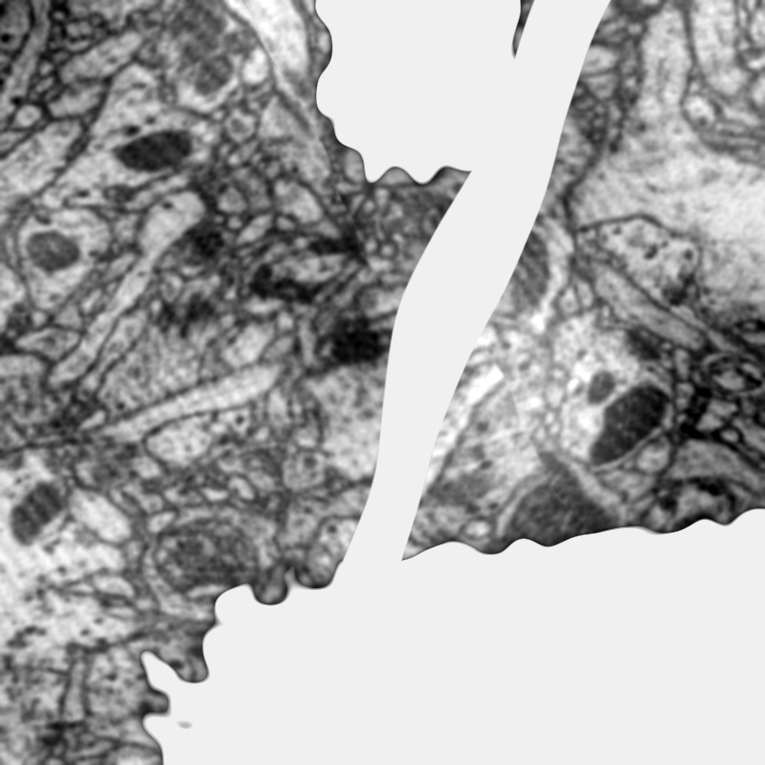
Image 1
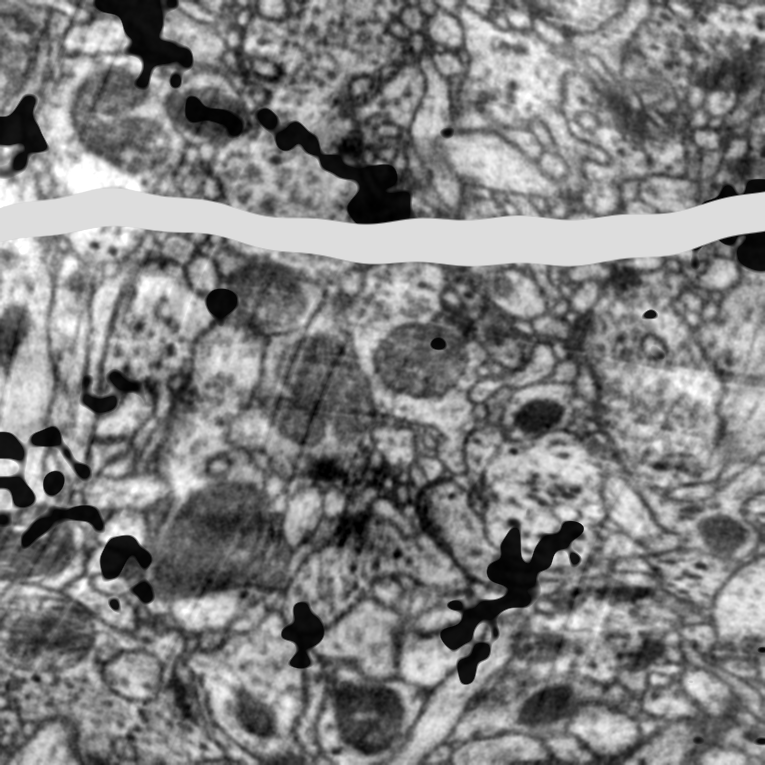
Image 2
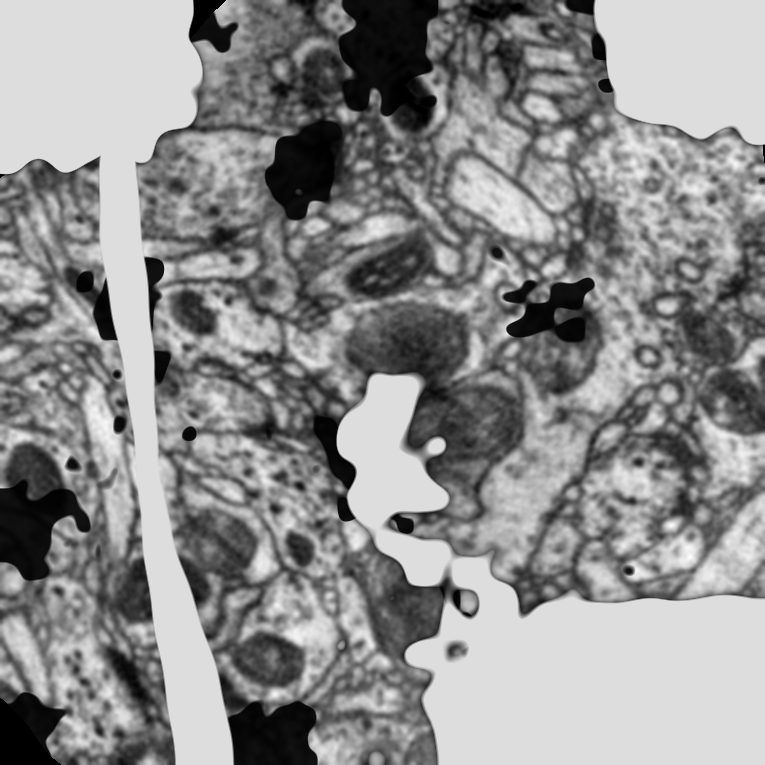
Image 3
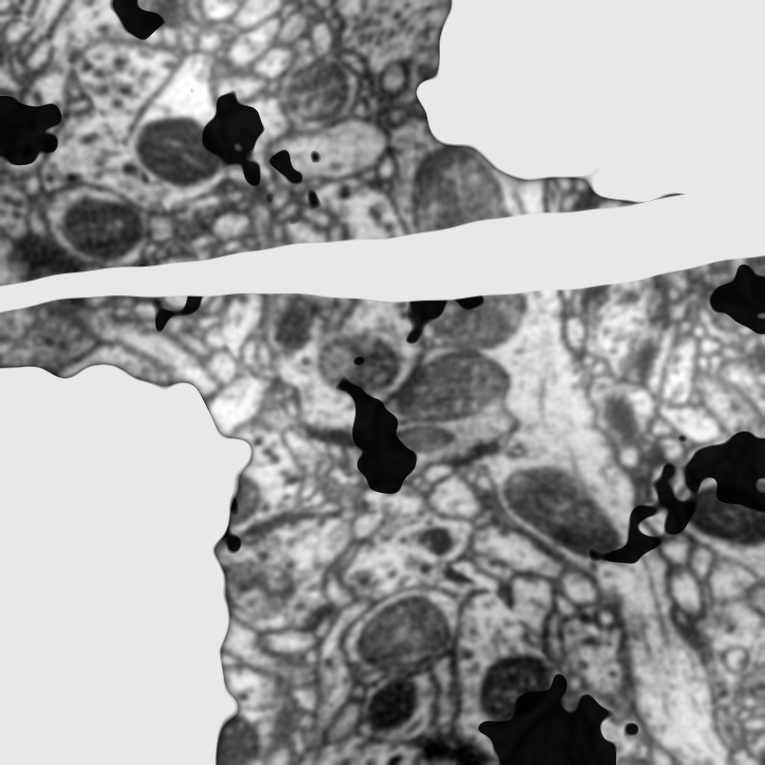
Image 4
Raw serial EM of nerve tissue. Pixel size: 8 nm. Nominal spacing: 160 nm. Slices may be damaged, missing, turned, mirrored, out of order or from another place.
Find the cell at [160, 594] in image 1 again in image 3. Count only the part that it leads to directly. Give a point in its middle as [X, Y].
[170, 404]

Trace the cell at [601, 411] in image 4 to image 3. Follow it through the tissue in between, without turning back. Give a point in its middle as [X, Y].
[561, 542]

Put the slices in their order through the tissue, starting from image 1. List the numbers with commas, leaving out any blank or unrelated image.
1, 4, 3, 2

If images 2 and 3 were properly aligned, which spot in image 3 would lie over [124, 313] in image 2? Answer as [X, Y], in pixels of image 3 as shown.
[651, 496]

